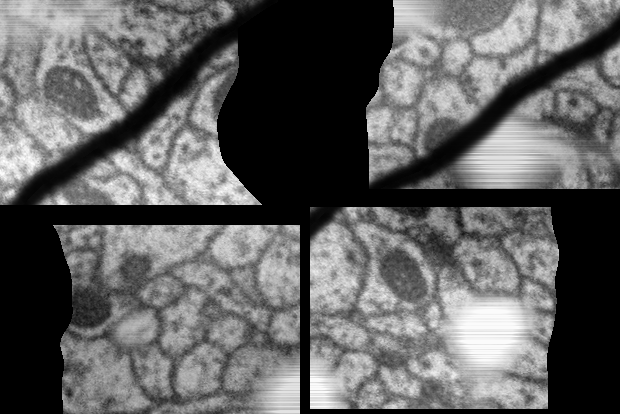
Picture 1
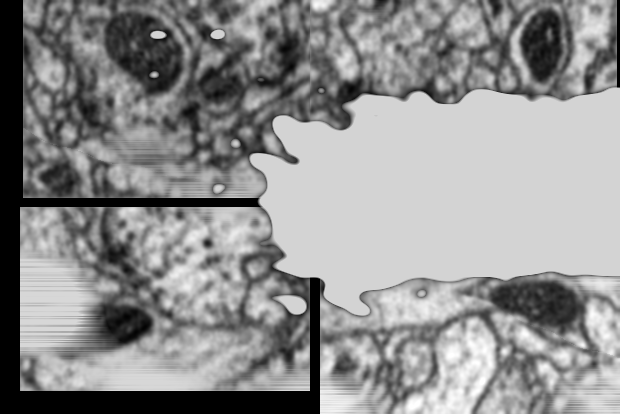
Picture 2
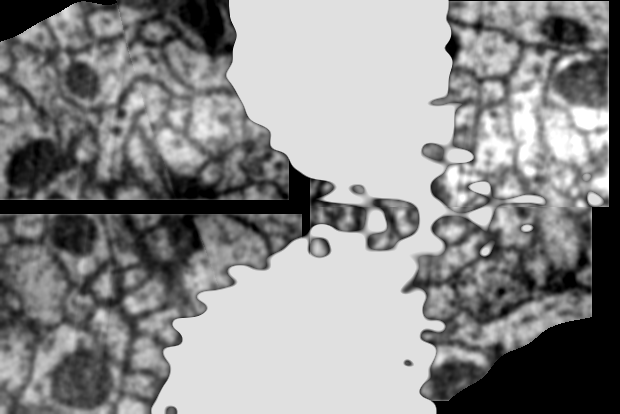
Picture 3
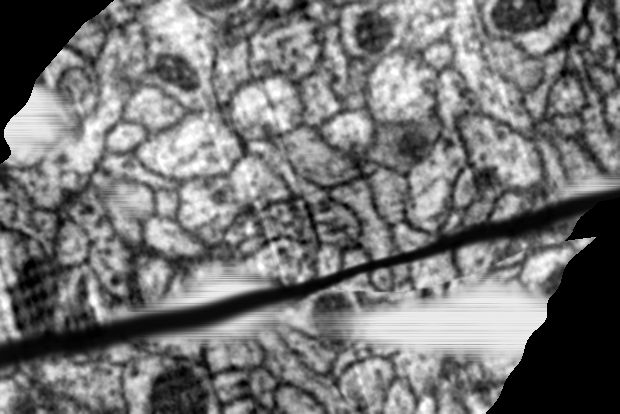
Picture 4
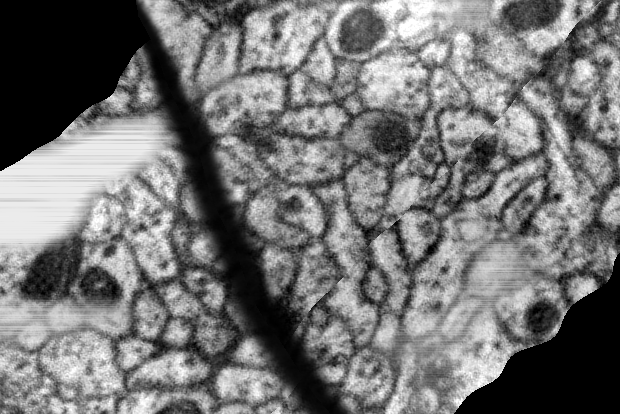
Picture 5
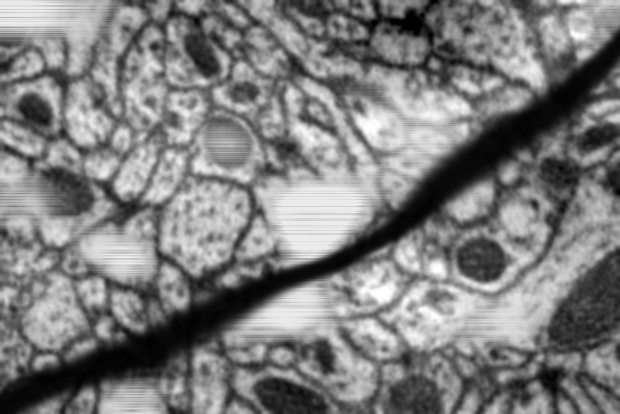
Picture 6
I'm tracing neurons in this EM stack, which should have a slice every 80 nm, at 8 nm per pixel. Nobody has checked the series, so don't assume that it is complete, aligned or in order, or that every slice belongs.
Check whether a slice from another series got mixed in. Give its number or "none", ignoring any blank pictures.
2

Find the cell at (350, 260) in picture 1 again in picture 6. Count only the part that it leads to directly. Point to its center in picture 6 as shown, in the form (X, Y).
(199, 227)

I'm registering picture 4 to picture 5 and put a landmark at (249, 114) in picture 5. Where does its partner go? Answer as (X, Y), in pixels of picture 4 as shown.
(272, 125)

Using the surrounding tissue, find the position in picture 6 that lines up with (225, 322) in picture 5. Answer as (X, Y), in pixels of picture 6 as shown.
(157, 238)

